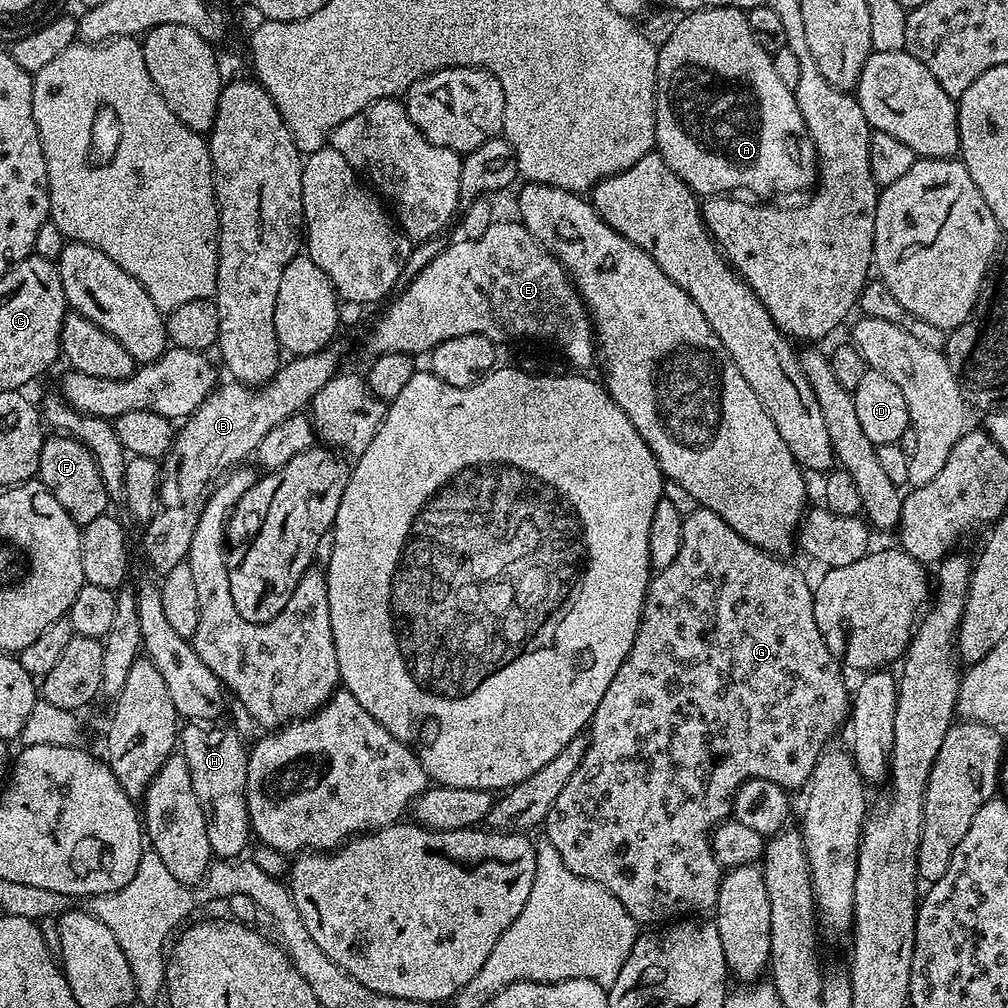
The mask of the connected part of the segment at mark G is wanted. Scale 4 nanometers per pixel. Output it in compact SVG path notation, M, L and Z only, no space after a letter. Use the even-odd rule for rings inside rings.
M698 506L692 513L684 517L684 521L682 522L682 546L678 546L678 558L674 558L674 562L670 562L670 566L666 566L666 570L655 573L655 575L649 579L646 598L644 599L642 614L640 615L640 625L636 631L634 642L630 646L630 654L626 654L622 666L618 666L618 674L614 674L610 686L606 686L606 694L602 694L602 702L598 702L598 710L594 710L594 714L590 721L590 727L586 732L588 737L588 749L582 758L582 762L578 766L578 770L574 770L574 775L570 777L570 782L566 782L562 794L558 794L558 799L555 800L547 820L545 820L542 825L543 831L548 831L545 832L546 838L552 843L554 850L558 850L558 858L562 858L566 870L578 874L584 880L589 880L590 882L600 885L600 887L608 891L614 898L618 898L618 902L622 902L622 906L632 915L637 925L660 926L665 922L672 922L677 918L687 917L689 914L707 913L704 912L707 908L708 911L715 909L722 869L712 853L712 830L717 824L722 824L725 820L729 819L732 811L732 795L740 789L742 782L753 780L754 778L766 778L770 782L774 782L786 790L793 790L792 788L803 789L805 785L807 785L808 779L812 777L812 771L818 762L818 758L824 752L824 749L829 747L831 740L828 739L835 734L836 727L838 727L843 720L845 723L845 721L849 719L850 688L844 685L843 674L845 675L845 673L842 671L840 661L836 659L834 654L830 654L830 650L826 646L826 642L818 630L818 624L814 622L814 602L812 601L812 593L814 591L813 585L810 583L810 580L808 584L807 578L804 577L794 565L788 563L792 562L779 556L774 556L771 552L763 552L758 546L746 542L746 538L742 538L742 534L738 534L730 526L726 526L726 522L722 522L722 518L718 518L718 514L714 514L714 510Z

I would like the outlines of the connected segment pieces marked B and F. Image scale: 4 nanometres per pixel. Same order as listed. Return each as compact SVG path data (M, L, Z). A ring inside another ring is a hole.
M339 342L324 348L321 352L315 352L309 356L297 356L289 359L268 383L256 387L235 382L221 383L213 388L211 394L203 400L192 413L179 425L178 431L173 435L172 447L162 458L160 469L160 495L156 513L143 525L144 532L144 560L157 574L163 574L174 570L187 557L190 550L190 538L194 536L194 526L198 524L198 518L204 509L204 503L208 501L208 494L214 485L231 469L255 453L258 442L273 426L278 426L286 418L290 418L296 412L303 412L311 405L314 394L330 382L341 371L340 359L344 356L344 348Z
M52 434L45 439L40 455L40 470L38 479L45 484L58 498L58 506L70 514L75 524L85 525L94 522L94 518L105 515L109 511L110 497L108 491L102 486L102 480L98 474L98 466L86 446L78 442L72 436Z

